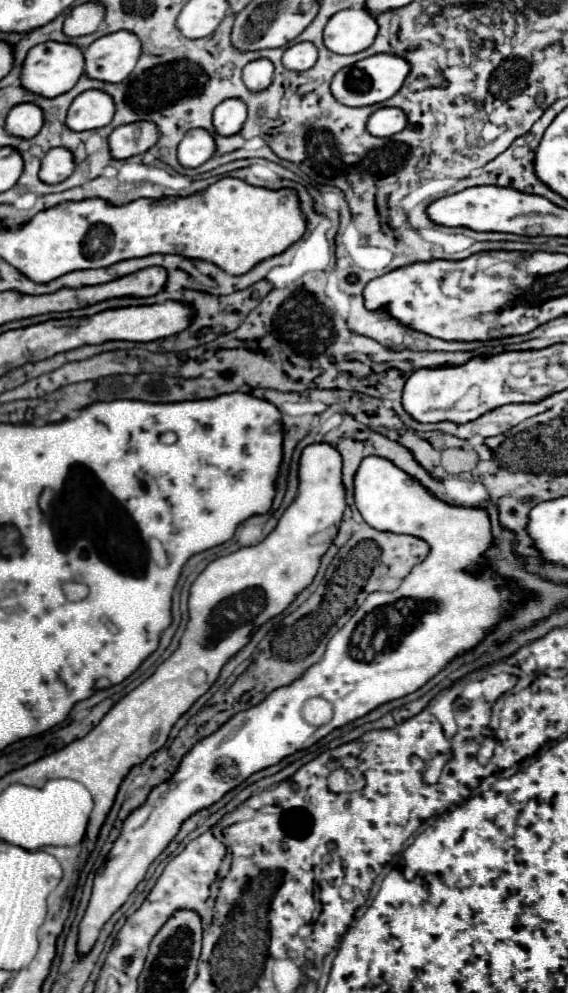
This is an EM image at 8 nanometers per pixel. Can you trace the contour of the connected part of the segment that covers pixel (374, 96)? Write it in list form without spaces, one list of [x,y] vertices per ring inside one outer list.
[[[374,54],[366,60],[356,62],[354,66],[348,66],[348,68],[340,70],[334,76],[330,90],[332,90],[332,96],[344,106],[380,104],[380,102],[386,102],[388,98],[392,98],[400,90],[408,72],[410,72],[410,64],[404,58],[392,56],[392,54]]]

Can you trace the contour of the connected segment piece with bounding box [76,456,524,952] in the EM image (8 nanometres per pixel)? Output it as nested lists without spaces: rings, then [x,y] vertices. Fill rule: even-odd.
[[[368,456],[362,460],[360,468],[354,476],[354,502],[362,518],[376,530],[394,532],[394,534],[414,534],[416,538],[428,542],[430,552],[428,556],[416,564],[410,574],[402,580],[400,588],[394,592],[372,592],[364,604],[350,616],[348,624],[336,632],[324,656],[312,664],[300,676],[300,680],[294,680],[292,684],[284,688],[272,690],[260,704],[238,712],[222,724],[216,732],[206,736],[204,740],[196,742],[192,750],[184,754],[184,760],[180,762],[180,768],[158,786],[152,788],[146,802],[132,810],[130,816],[124,820],[124,826],[120,830],[120,836],[116,838],[106,864],[96,872],[92,896],[86,908],[86,914],[78,926],[78,952],[90,952],[92,944],[98,940],[100,928],[110,920],[110,916],[128,900],[132,890],[144,880],[148,866],[152,860],[170,844],[170,840],[180,830],[182,822],[188,820],[188,816],[196,814],[198,810],[204,810],[218,802],[226,792],[240,786],[246,778],[250,778],[254,772],[278,764],[282,758],[310,748],[320,738],[330,734],[334,728],[340,728],[356,718],[362,718],[364,714],[372,712],[374,708],[402,698],[420,686],[424,686],[434,674],[438,674],[448,662],[452,662],[458,654],[472,650],[504,616],[510,602],[518,602],[524,592],[512,594],[508,588],[504,588],[502,578],[494,576],[492,572],[480,574],[480,570],[472,570],[476,564],[484,564],[484,552],[490,546],[490,520],[486,510],[482,508],[462,508],[462,506],[450,506],[438,498],[434,498],[426,488],[422,488],[416,480],[412,480],[406,472],[400,472],[390,460]],[[313,698],[326,698],[329,711],[333,714],[332,720],[327,723],[315,722],[306,717],[307,704]]]

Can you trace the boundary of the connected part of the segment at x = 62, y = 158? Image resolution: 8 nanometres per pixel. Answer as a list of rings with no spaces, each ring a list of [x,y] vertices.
[[[52,148],[42,158],[40,180],[44,180],[44,184],[60,184],[74,172],[74,166],[72,154],[66,148]]]

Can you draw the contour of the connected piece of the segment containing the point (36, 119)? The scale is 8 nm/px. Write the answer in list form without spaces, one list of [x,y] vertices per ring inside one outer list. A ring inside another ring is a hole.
[[[18,104],[16,108],[10,110],[4,130],[10,136],[30,140],[40,132],[42,124],[44,124],[44,116],[42,116],[42,110],[38,106],[34,106],[34,104]]]

